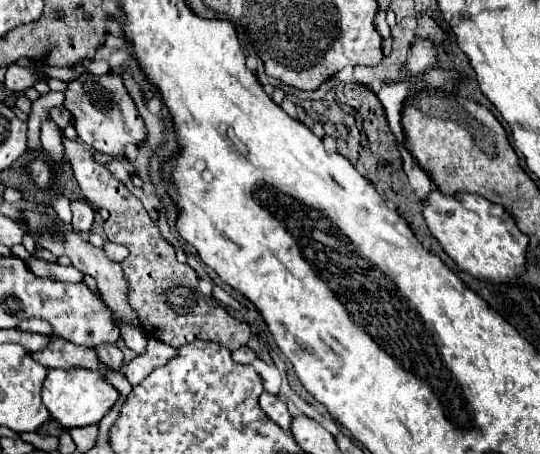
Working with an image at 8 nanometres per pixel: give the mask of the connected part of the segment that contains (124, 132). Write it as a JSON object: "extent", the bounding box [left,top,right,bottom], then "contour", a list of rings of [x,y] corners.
{"extent":[64,74,146,158],"contour":[[[82,74],[76,80],[68,82],[68,88],[64,92],[64,108],[74,118],[74,128],[78,132],[78,138],[92,146],[94,150],[100,150],[104,154],[122,158],[126,144],[140,144],[146,136],[146,126],[130,100],[122,78],[116,74]]]}

